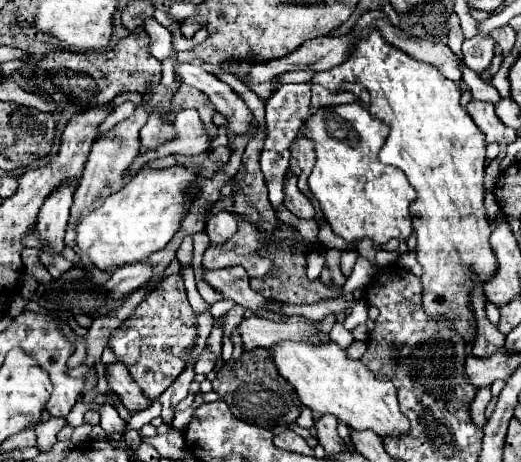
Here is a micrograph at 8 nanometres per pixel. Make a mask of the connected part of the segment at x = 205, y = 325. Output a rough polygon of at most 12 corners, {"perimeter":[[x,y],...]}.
{"perimeter":[[210,313],[198,315],[198,347],[192,353],[198,361],[212,331]]}

